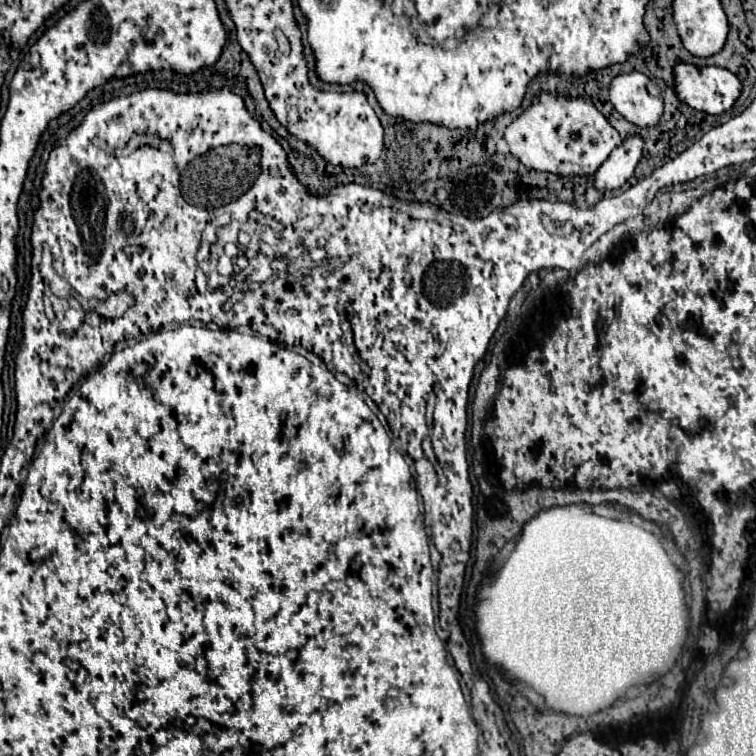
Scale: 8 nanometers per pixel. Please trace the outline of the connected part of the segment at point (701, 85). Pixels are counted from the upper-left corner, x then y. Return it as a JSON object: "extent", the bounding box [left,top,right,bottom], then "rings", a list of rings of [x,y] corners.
{"extent":[673,63,741,115],"rings":[[[681,63],[673,67],[673,87],[675,87],[679,101],[687,103],[689,107],[697,111],[709,113],[709,115],[719,115],[723,111],[729,111],[741,93],[741,83],[731,71],[723,67],[709,67],[709,65],[695,67],[689,63]]]}

